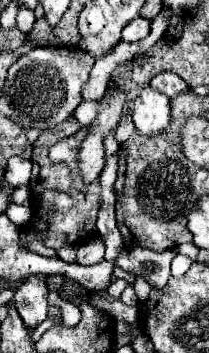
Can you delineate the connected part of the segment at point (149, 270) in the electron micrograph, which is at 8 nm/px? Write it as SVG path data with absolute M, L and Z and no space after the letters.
M123 248L119 258L115 260L115 266L121 266L123 270L143 276L153 288L165 288L167 280L171 276L171 260L177 254L175 248L167 252L155 252L151 248Z

